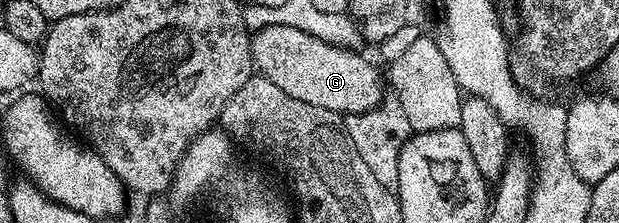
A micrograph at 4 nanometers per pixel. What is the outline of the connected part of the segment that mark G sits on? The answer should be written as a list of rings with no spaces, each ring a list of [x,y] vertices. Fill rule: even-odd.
[[[273,25],[265,27],[262,31],[256,32],[252,36],[253,40],[253,62],[256,70],[264,75],[266,79],[275,81],[275,85],[279,85],[279,89],[283,89],[283,93],[291,93],[291,97],[296,97],[298,101],[307,101],[307,105],[319,105],[323,109],[331,109],[339,112],[342,117],[346,115],[362,115],[365,111],[372,110],[373,107],[378,107],[383,102],[383,94],[381,95],[381,83],[383,87],[383,75],[376,71],[367,60],[364,59],[361,53],[356,50],[350,50],[347,47],[337,47],[335,44],[328,44],[327,41],[319,41],[319,37],[314,35],[309,36],[303,33],[303,29],[291,29],[291,25]]]

